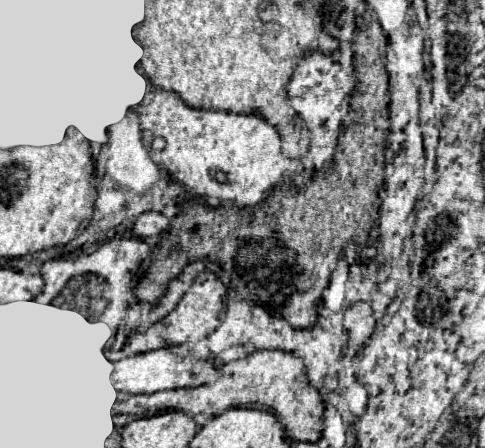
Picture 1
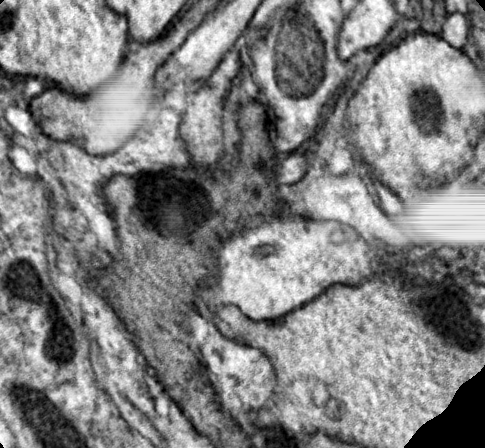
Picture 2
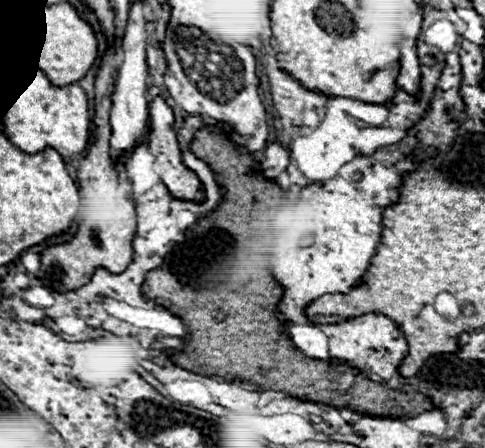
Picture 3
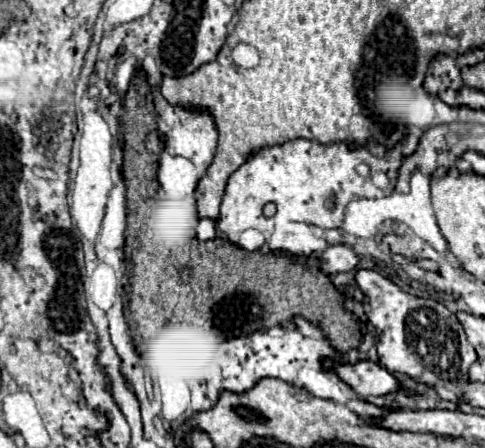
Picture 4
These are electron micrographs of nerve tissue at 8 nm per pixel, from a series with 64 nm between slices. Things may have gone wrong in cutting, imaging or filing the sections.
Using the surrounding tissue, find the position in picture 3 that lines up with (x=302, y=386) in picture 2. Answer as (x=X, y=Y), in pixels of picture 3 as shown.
(x=429, y=311)

